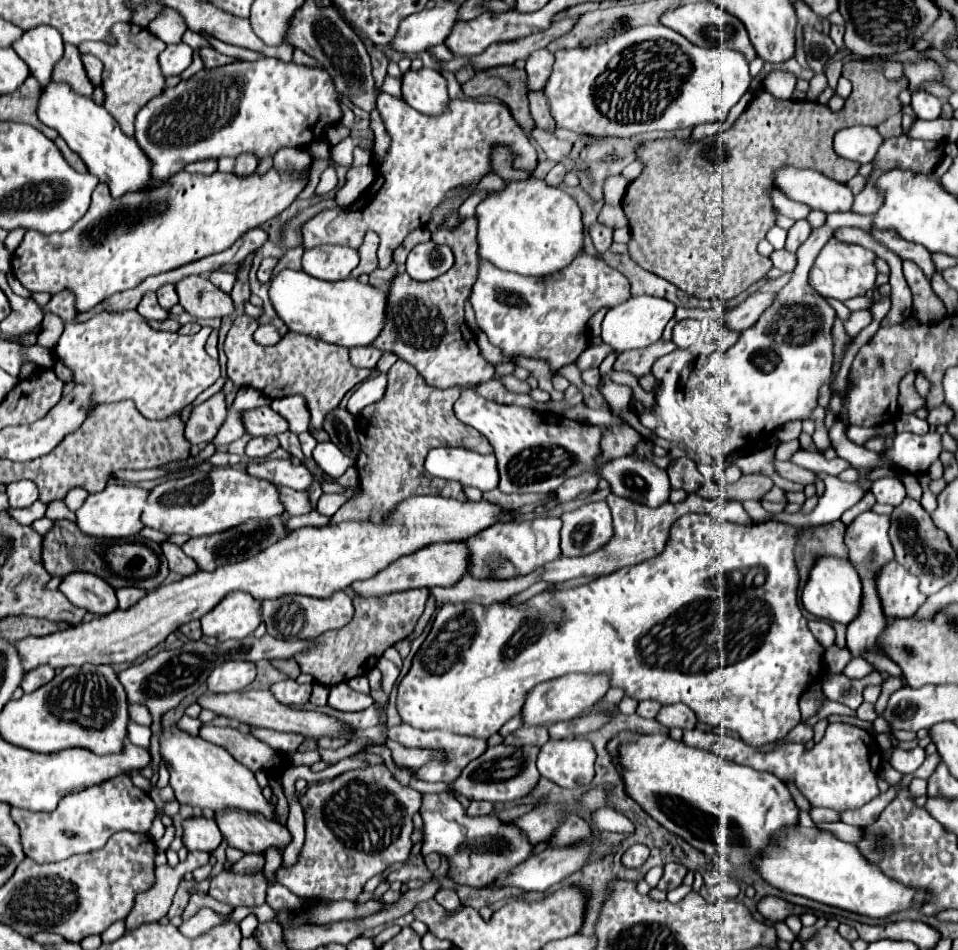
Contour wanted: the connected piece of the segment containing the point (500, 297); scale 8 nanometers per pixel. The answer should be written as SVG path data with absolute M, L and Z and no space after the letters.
M582 251L568 267L554 275L546 277L524 277L508 271L500 271L496 265L492 265L486 259L480 259L478 263L478 279L470 293L470 305L476 315L478 327L488 335L490 343L500 347L506 357L512 355L528 355L528 357L540 357L546 359L556 373L562 365L574 363L580 353L588 347L588 335L586 323L588 319L600 309L600 307L614 307L630 299L630 283L624 279L624 275L610 265L606 265L602 259L588 255Z

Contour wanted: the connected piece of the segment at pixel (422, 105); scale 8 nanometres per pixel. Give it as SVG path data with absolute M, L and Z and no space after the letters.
M434 69L408 71L402 77L404 101L424 115L442 115L448 111L446 79Z

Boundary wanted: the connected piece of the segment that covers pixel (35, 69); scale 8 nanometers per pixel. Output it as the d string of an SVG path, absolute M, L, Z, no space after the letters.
M40 25L30 31L24 31L24 37L16 41L12 49L30 67L30 73L42 85L48 83L48 79L52 79L54 65L64 55L62 35L48 25Z

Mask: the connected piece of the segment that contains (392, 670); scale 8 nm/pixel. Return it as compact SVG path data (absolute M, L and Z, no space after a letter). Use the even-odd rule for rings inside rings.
M380 657L378 667L380 667L380 671L382 671L380 689L382 689L386 695L390 695L394 683L396 683L396 679L398 679L398 675L400 675L400 669L398 669L392 661L388 661L388 659L384 659L384 657Z

